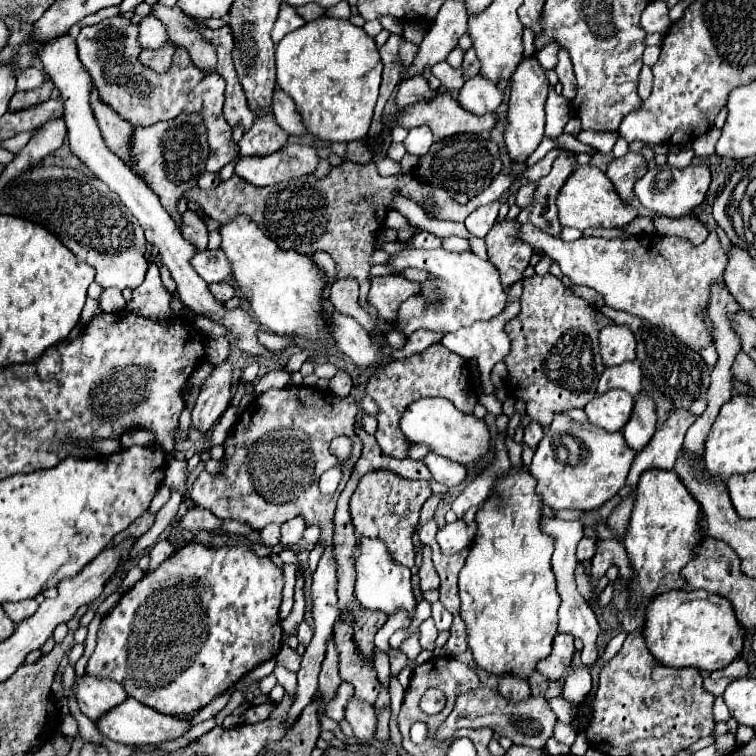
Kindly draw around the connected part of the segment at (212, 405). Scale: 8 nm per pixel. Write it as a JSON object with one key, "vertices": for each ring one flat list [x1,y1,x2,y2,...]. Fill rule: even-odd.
{"vertices":[[218,365,212,375,204,381,200,397,192,409,192,427,200,433,206,433,214,427,220,415,230,403,230,385,232,385,232,365]]}

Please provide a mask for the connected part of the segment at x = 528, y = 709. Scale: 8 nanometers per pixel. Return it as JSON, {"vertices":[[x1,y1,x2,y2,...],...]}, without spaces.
{"vertices":[[462,685,462,689,458,689,452,717,448,717,444,721,444,727,438,729,438,737,444,739,462,727,468,727,468,729,488,727,496,735,512,739,516,745,542,749,546,739,552,735,554,723,556,723,556,715,548,707,548,701,544,697,528,697,526,701,520,701,518,705,514,705,514,701,506,701,498,691,492,691,484,685,480,685,478,689,466,689,466,685]]}

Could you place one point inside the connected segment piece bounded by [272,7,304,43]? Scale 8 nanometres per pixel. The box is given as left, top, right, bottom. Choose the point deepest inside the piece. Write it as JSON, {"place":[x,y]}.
{"place":[287,21]}

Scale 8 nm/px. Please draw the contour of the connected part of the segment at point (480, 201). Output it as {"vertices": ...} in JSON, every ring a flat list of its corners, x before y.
{"vertices":[[382,131,376,139,376,155,370,163,358,165,358,163,342,163,338,167,332,167,328,177,318,179,314,175,300,177,294,181,270,185,270,187,256,187,248,181,242,181,242,177,232,175,228,181,220,183,218,187,210,191,202,191,198,187,192,187,184,197,190,201,196,201,206,215,212,219,226,223,232,221,238,215,246,215,256,225,276,241,280,249,294,249,304,255,312,255,316,249,322,249,332,255,338,269,338,279,352,277,360,283,360,305,364,311,374,319,380,331,388,333,394,329,394,325,382,317,378,317,378,311,368,303,368,289,370,289,370,255,374,251,376,233,382,229,386,211,390,209,390,199,394,191,400,191,404,197,422,203,426,197,430,197,438,207,438,219,452,219,452,221,464,221,474,209,480,205,488,205,490,201,498,199,512,183,510,175,498,175,490,187,486,187,478,197,468,199,466,205,458,205,448,197,448,191,422,185,412,175,396,175,396,177,382,177,376,169,376,161,384,157,384,151,390,147,392,137,390,131]]}

